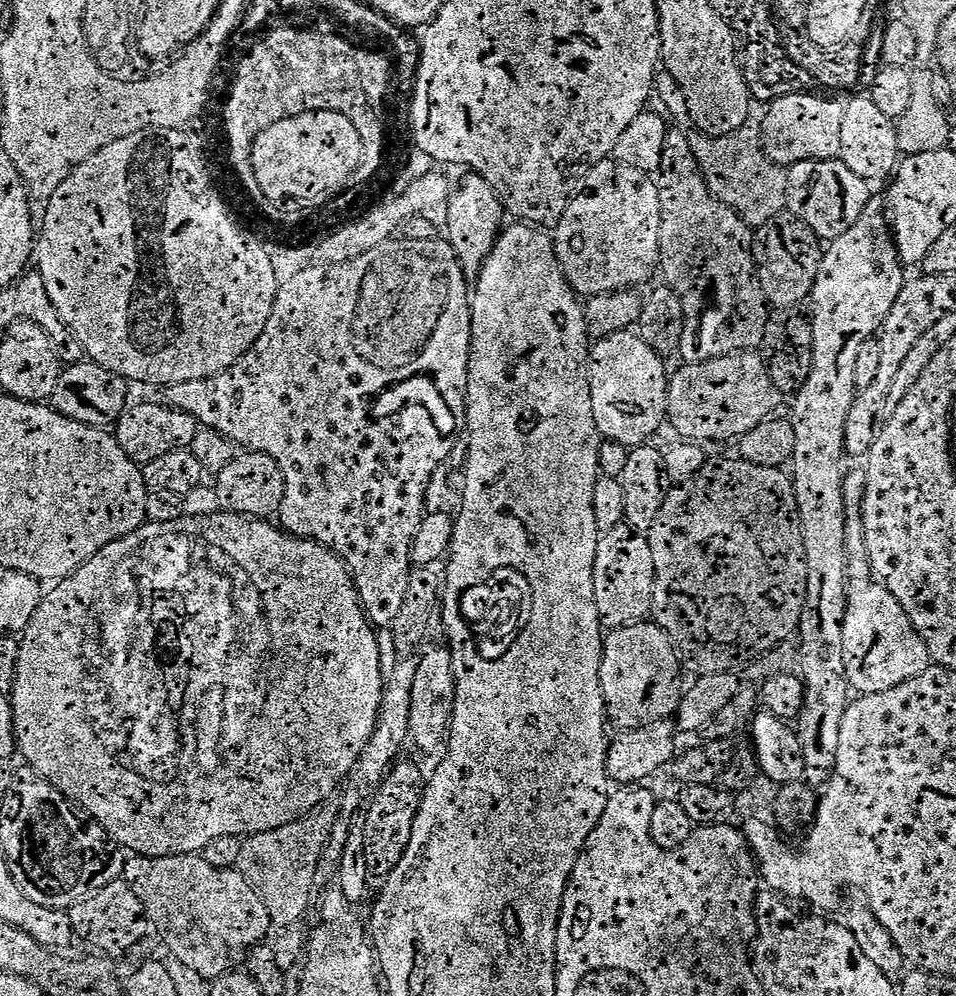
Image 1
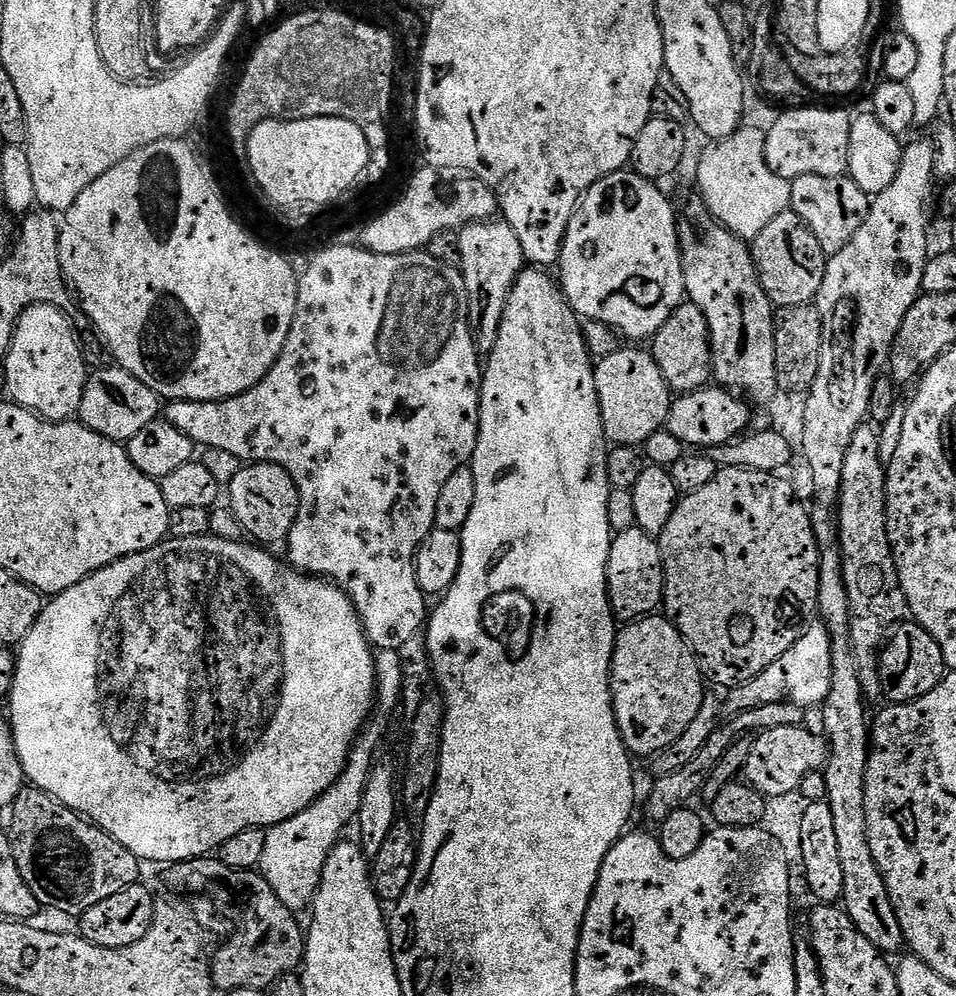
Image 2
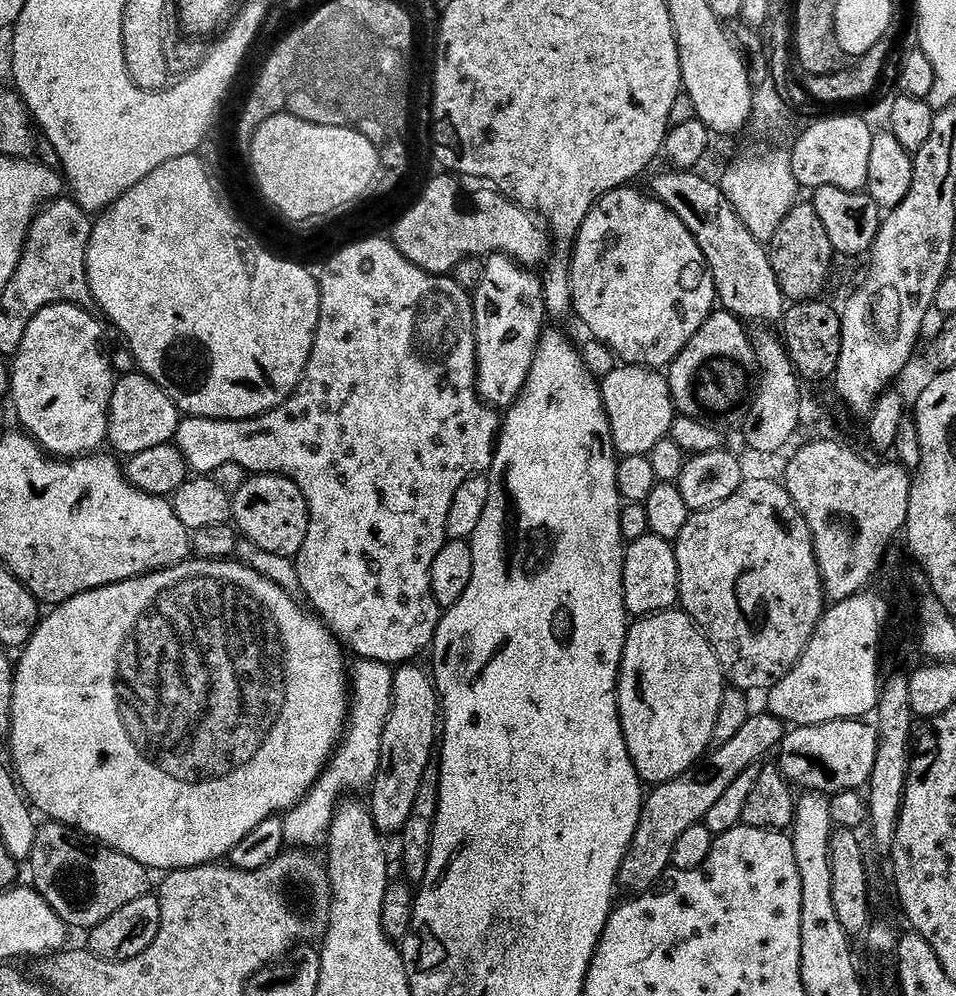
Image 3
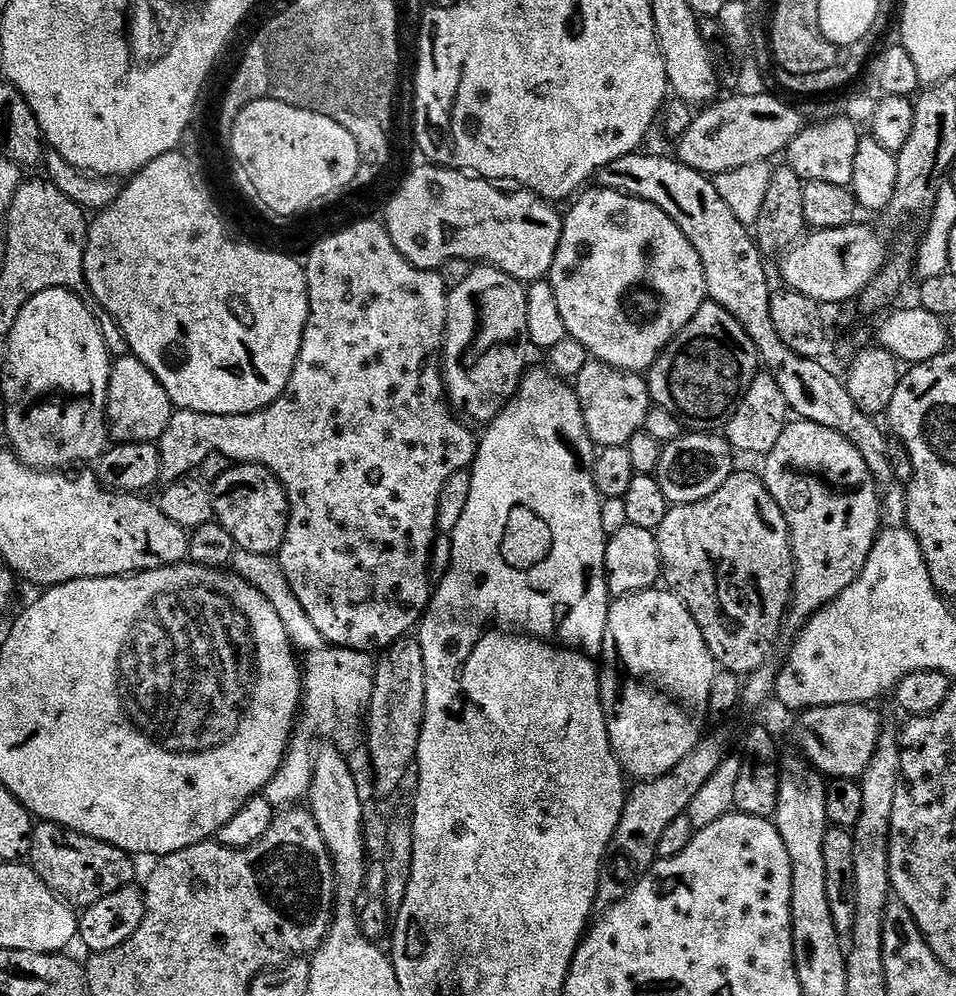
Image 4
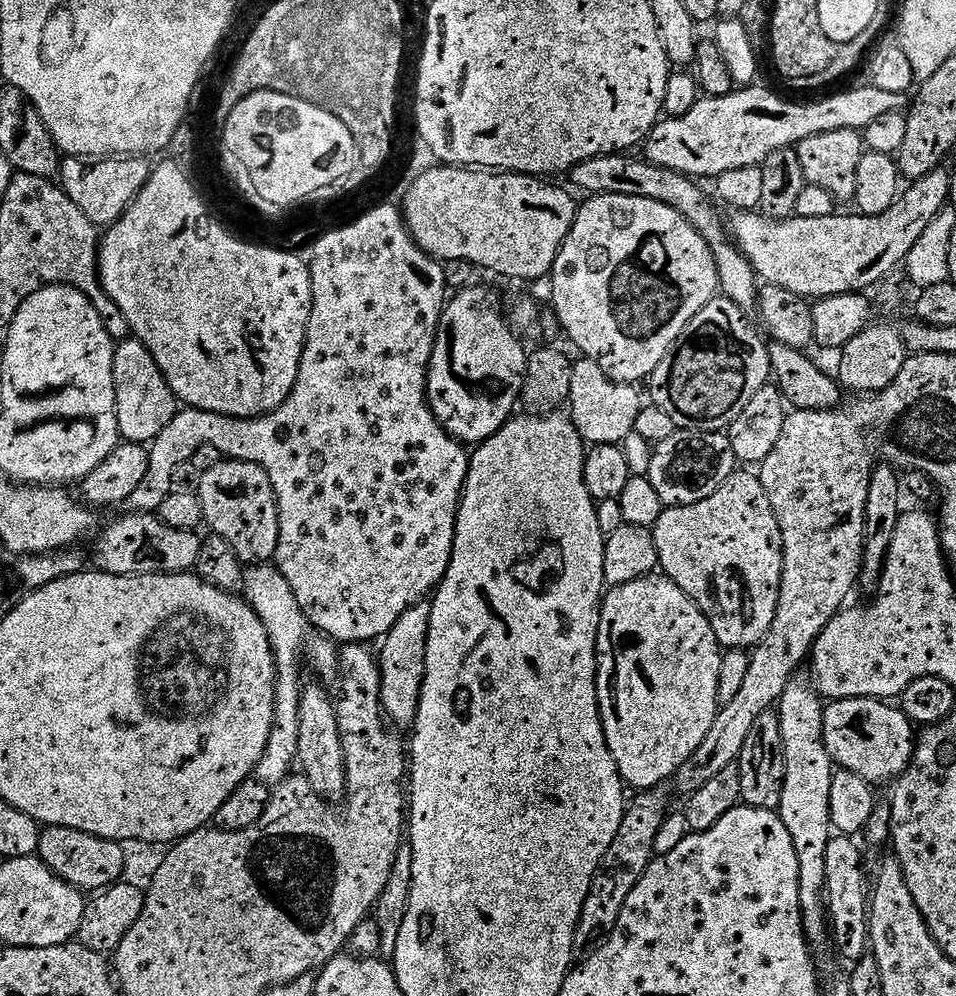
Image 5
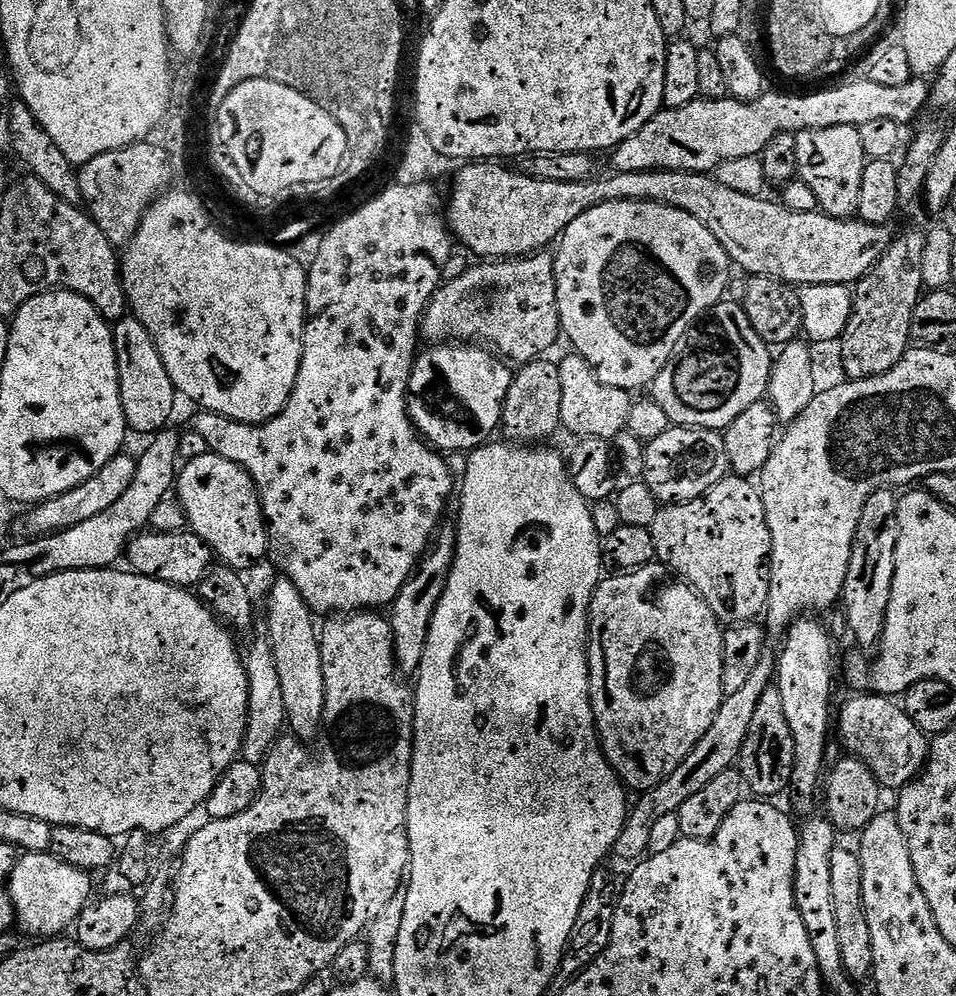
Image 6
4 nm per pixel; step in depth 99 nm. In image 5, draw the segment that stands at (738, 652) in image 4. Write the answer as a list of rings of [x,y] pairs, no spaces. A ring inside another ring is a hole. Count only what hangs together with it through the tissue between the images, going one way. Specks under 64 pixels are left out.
[[[737,470],[733,472],[731,478],[713,496],[706,498],[702,502],[691,504],[690,506],[682,506],[681,508],[665,508],[664,513],[658,518],[656,527],[651,529],[651,534],[658,550],[658,558],[660,559],[659,567],[662,569],[663,575],[669,576],[699,606],[702,614],[706,614],[706,618],[716,635],[716,640],[720,643],[721,649],[724,650],[752,650],[763,640],[776,617],[782,570],[784,569],[784,539],[782,538],[782,530],[778,526],[778,518],[774,514],[774,506],[770,506],[770,498],[762,486],[759,475],[752,473],[751,476],[748,472],[751,471]]]

